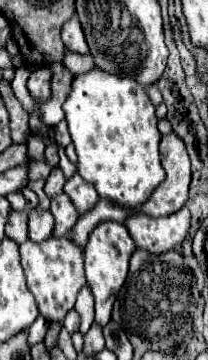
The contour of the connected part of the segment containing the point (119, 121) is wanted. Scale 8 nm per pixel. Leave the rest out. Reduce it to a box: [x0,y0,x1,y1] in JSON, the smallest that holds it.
[64,69,164,215]

